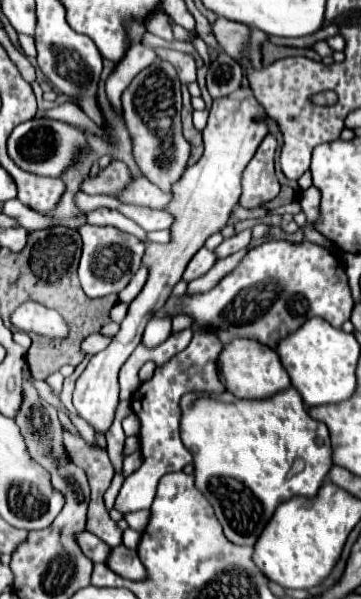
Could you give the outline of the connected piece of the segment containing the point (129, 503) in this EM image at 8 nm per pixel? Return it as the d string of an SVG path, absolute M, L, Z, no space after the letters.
M193 329L193 339L187 349L171 357L165 365L155 369L153 379L143 383L131 399L131 407L141 423L141 451L143 451L143 465L125 477L121 491L115 499L115 509L121 513L149 509L157 491L157 483L165 473L181 471L187 463L191 463L191 453L185 449L179 437L179 421L181 421L181 407L179 399L189 391L207 391L219 393L225 391L223 383L217 375L217 357L223 345L213 337L213 333L201 333L201 329Z

